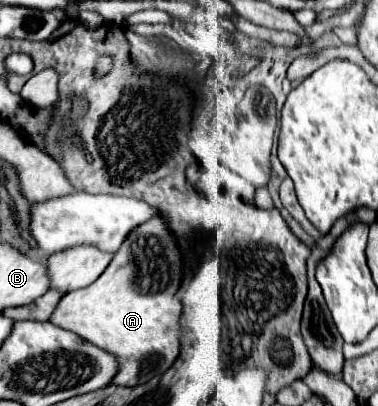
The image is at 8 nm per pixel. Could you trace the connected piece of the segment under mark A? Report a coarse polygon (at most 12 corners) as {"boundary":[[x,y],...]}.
{"boundary":[[129,232],[49,322],[111,352],[137,386],[179,356],[179,248]]}

